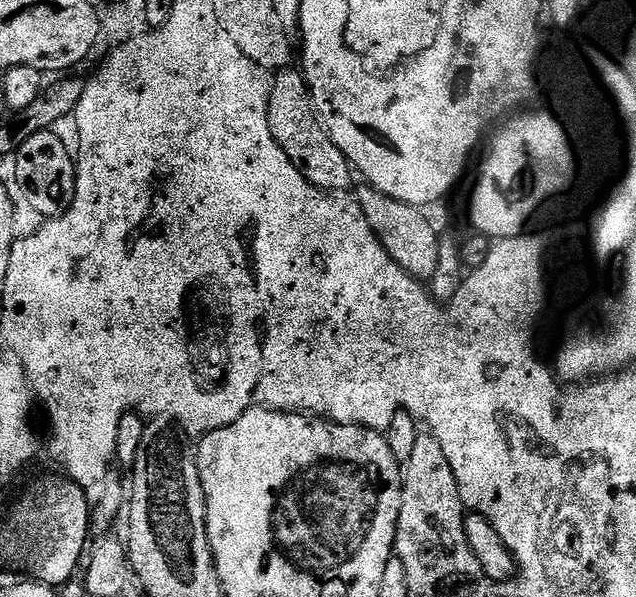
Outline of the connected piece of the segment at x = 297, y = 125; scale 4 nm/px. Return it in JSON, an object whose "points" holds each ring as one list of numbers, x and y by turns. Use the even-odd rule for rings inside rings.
{"points":[[280,70,272,80,272,93,268,103,268,121,274,138,282,150,292,159,294,166,315,188,322,188,329,194,340,194,352,184,354,169,348,163,342,150,328,137,323,123,318,119,312,105,312,94,304,80,303,71]]}

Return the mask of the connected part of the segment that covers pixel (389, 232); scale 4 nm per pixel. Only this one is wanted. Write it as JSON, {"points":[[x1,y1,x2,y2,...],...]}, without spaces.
{"points":[[369,184,362,186,356,199,380,243,405,272,419,280,430,280,439,258,440,234,426,218,428,216,419,207,392,199]]}

